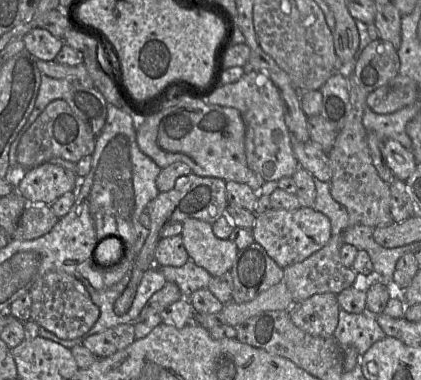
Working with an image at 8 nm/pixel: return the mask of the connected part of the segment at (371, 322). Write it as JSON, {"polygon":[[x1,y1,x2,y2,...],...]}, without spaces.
{"polygon":[[340,308,339,321,333,336,342,347,354,347,362,356,386,334,379,326,376,316,368,312,349,313]]}

